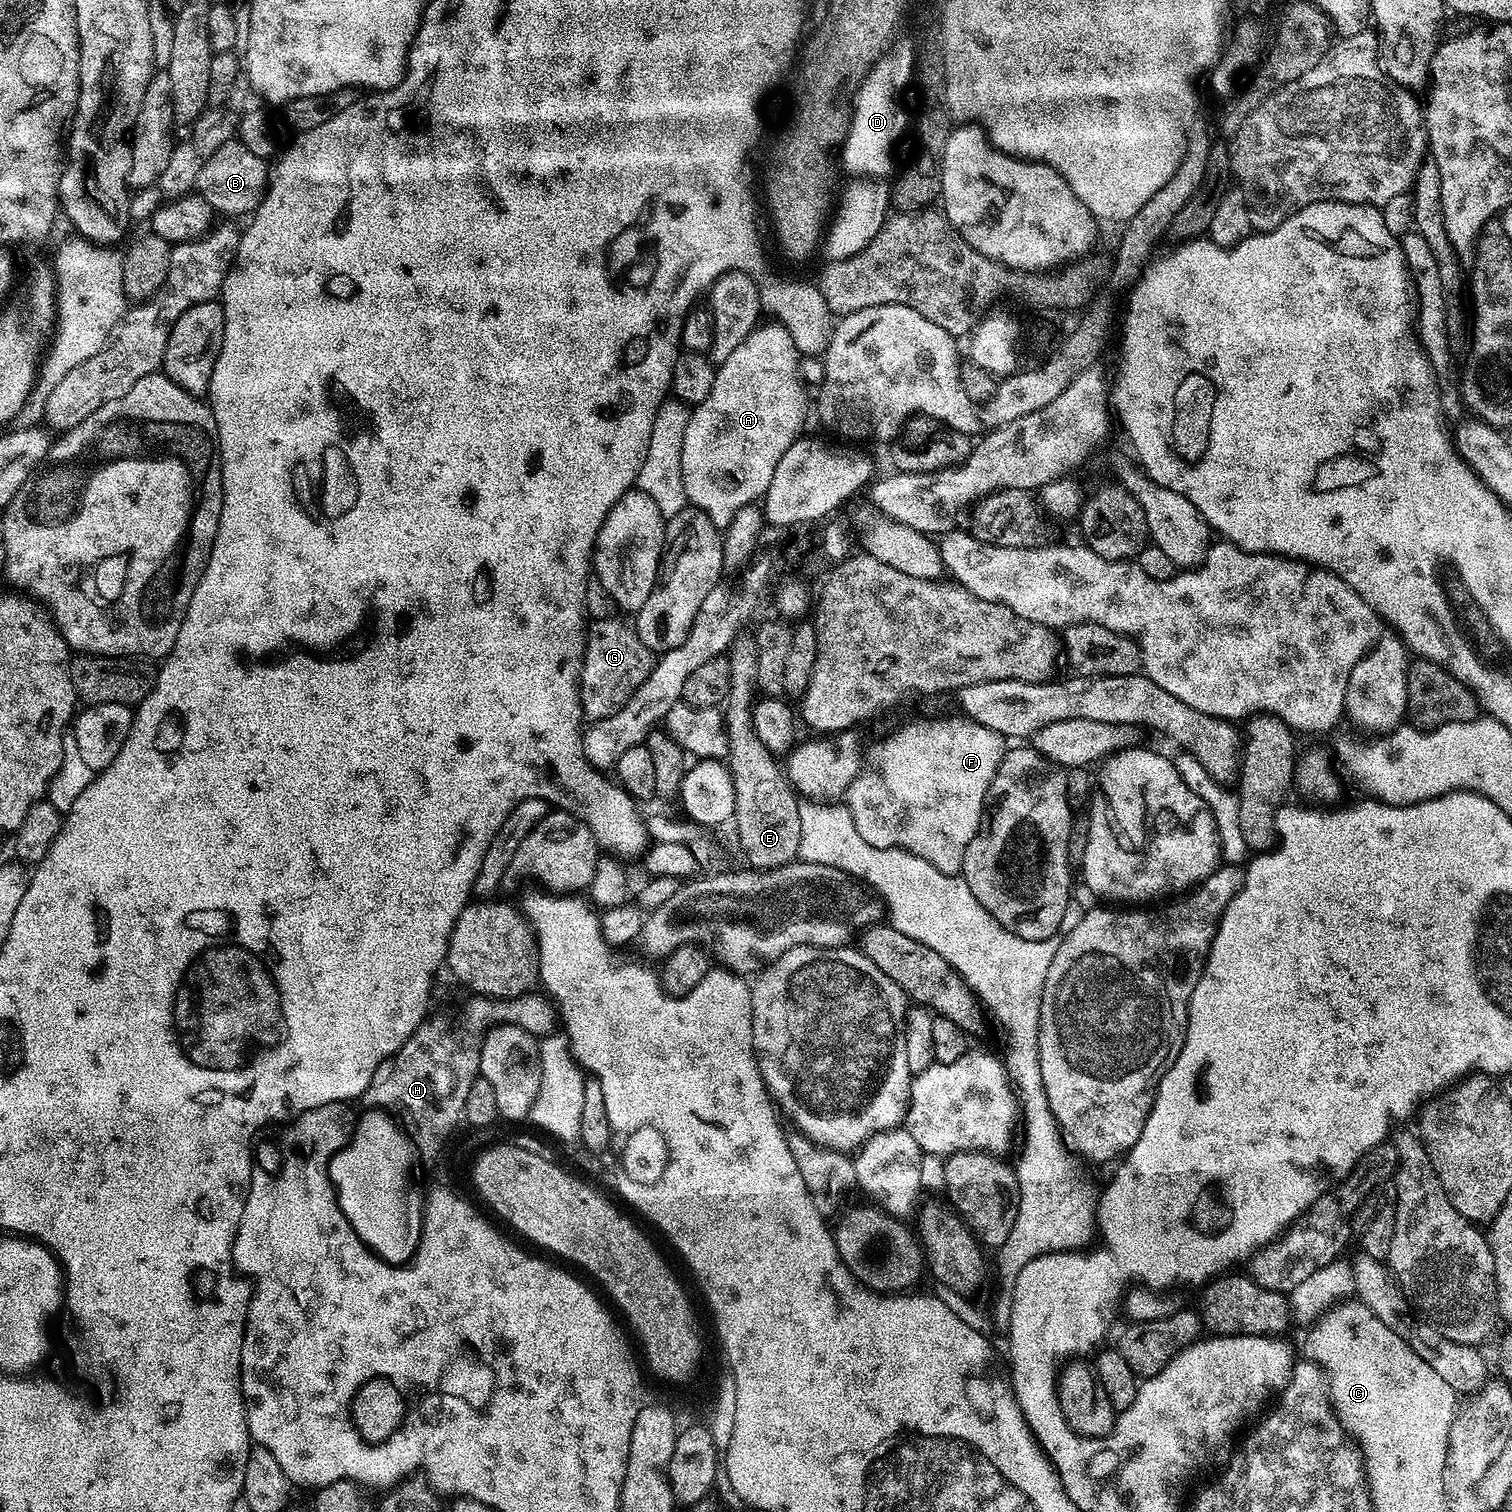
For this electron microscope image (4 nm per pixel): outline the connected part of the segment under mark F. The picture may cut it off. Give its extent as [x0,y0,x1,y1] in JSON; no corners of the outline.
[846,714,1006,876]

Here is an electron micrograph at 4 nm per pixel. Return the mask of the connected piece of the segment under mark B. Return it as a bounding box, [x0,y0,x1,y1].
[196,138,269,218]

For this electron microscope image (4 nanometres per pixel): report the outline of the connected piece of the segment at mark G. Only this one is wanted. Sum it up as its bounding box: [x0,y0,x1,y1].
[580,618,653,721]

